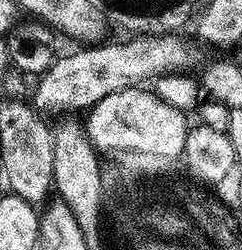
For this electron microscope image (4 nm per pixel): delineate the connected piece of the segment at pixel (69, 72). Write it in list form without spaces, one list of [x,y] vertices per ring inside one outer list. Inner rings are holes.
[[[131,36],[127,38],[128,42],[91,44],[79,48],[76,54],[56,57],[55,63],[38,79],[34,105],[39,108],[69,106],[73,110],[86,111],[113,92],[130,90],[146,83],[143,82],[146,78],[154,80],[182,71],[187,62],[187,46],[181,38]]]

